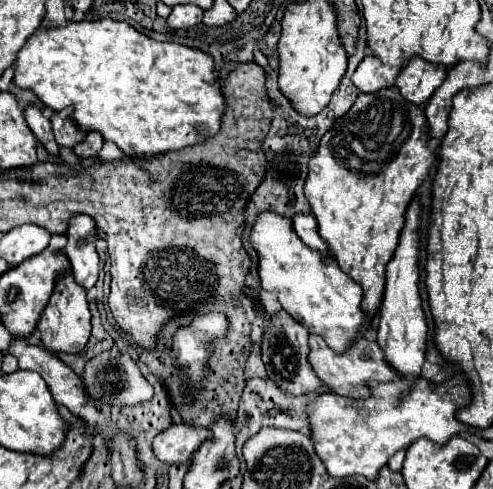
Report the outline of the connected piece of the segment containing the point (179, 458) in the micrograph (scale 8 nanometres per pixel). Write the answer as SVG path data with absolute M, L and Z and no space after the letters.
M185 424L169 426L153 440L153 454L165 464L183 464L191 462L193 452L207 438L207 428L193 430Z

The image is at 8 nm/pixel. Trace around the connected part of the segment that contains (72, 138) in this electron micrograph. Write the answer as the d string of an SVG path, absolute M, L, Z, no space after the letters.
M63 110L63 112L55 112L51 116L51 124L53 124L53 134L55 134L55 142L61 148L73 148L75 144L83 142L85 132L77 130L77 126L71 120L71 110Z

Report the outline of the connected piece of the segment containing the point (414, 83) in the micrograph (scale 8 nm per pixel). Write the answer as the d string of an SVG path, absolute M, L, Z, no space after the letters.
M411 58L409 64L399 72L395 86L407 98L407 102L415 102L415 106L425 106L433 92L443 84L447 68L429 64L421 58Z

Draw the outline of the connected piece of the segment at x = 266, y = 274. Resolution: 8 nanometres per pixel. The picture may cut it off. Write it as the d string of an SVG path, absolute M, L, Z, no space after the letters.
M265 210L255 218L249 240L259 256L257 272L261 288L275 292L283 310L311 334L319 334L331 350L347 350L359 336L361 326L371 328L369 318L365 318L361 310L361 286L351 280L331 256L327 256L329 252L317 232L317 220L313 214L293 214L291 222L285 216Z

